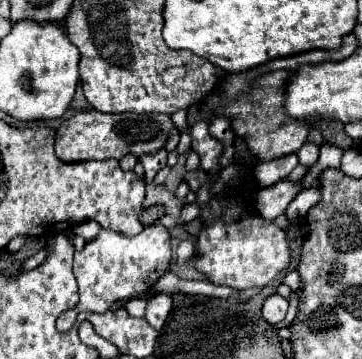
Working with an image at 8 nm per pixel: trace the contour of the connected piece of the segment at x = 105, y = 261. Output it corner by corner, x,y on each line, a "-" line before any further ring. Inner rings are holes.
147,226
137,236
121,236
113,230
101,230
95,238
85,242
81,252
75,252
73,272
79,282
79,312
107,312
117,302
127,302
147,294
155,282
171,268
171,238
167,228

